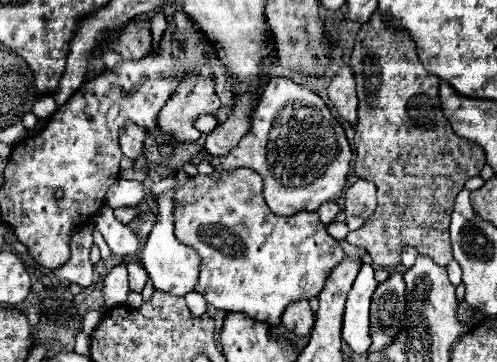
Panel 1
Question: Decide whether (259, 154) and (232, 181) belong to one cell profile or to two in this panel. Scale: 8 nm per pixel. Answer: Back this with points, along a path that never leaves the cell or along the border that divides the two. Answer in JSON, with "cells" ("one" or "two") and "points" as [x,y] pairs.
{"cells":"two","points":[[215,171],[221,173],[248,168],[257,172],[264,182],[263,192],[267,206],[276,215],[290,216],[302,211],[315,212]]}

